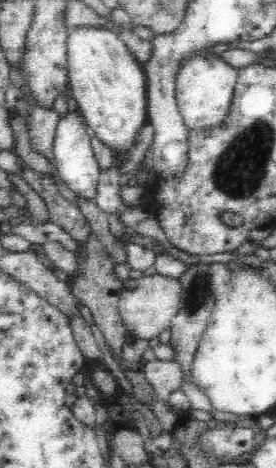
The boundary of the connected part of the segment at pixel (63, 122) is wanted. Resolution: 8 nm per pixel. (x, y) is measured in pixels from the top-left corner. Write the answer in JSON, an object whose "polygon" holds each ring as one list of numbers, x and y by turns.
{"polygon":[[79,108,72,112,67,110,64,116,59,115,52,144,54,172,76,195,94,199,101,169,91,144,91,135,86,128]]}

